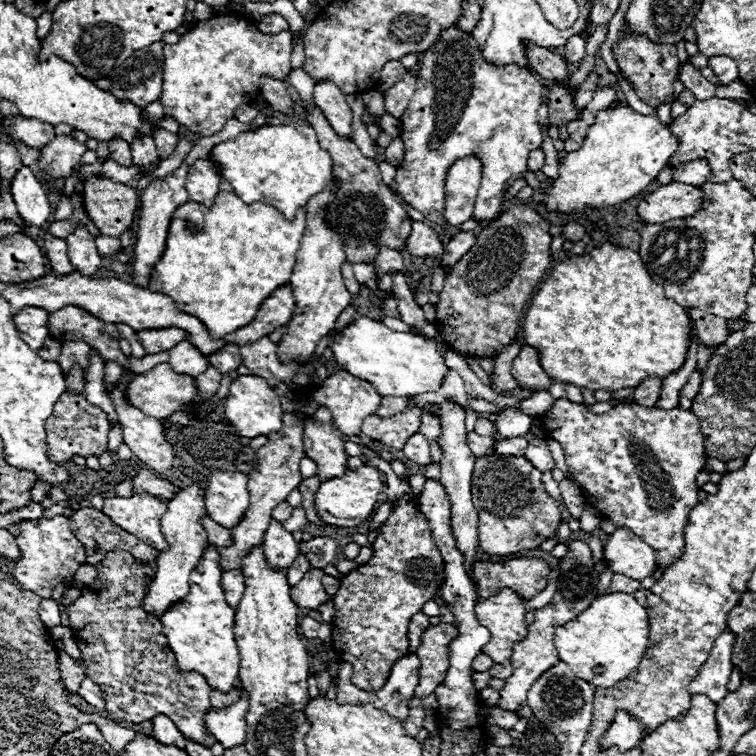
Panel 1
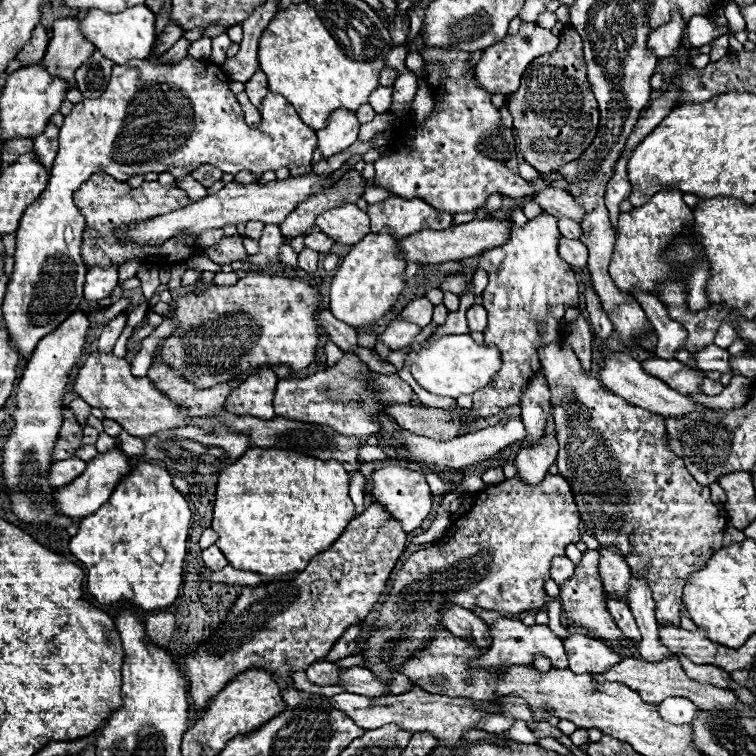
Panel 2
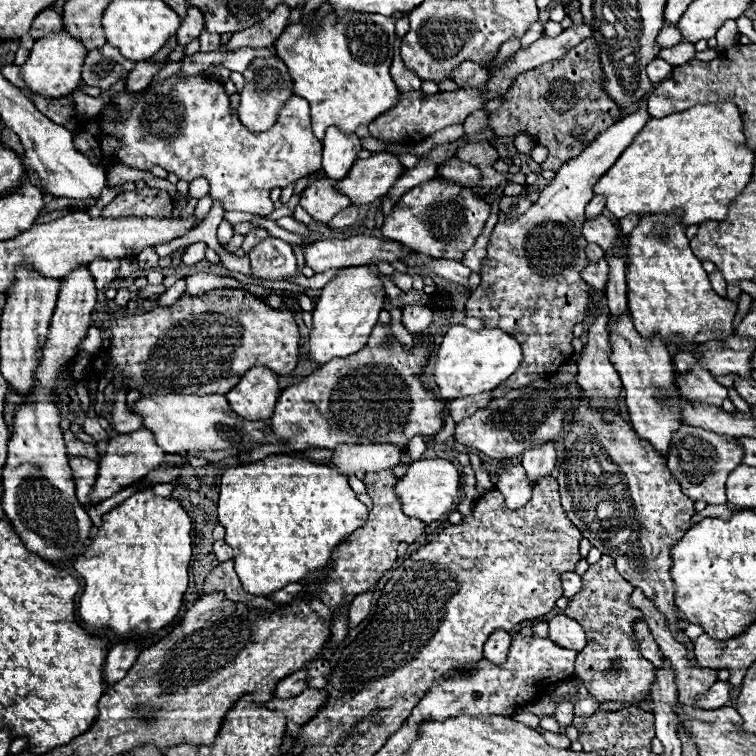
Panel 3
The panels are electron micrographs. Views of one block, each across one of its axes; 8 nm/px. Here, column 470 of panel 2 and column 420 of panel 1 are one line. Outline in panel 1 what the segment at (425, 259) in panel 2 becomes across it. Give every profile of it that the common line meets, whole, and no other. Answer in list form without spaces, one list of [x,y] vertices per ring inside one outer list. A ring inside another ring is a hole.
[[[414,222],[412,232],[406,240],[406,250],[412,256],[420,256],[420,258],[430,256],[430,258],[440,260],[442,252],[444,252],[444,246],[442,246],[438,234],[430,226],[426,226],[424,222]]]

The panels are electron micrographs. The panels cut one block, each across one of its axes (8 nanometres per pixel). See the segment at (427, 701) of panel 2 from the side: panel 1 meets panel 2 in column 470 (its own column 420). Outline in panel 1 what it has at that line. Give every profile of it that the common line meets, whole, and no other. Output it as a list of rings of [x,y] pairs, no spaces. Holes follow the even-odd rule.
[[[414,698],[414,700],[410,702],[410,714],[408,714],[408,718],[402,722],[402,726],[404,726],[404,730],[406,730],[410,736],[416,736],[418,730],[422,728],[422,724],[424,724],[424,718],[426,718],[424,708],[422,708],[420,700]]]

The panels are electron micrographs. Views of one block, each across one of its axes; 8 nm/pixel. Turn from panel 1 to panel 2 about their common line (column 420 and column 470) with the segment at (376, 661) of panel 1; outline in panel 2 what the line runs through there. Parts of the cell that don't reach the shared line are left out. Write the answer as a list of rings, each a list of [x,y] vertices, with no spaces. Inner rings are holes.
[[[546,474],[546,478],[536,486],[528,486],[520,482],[518,476],[508,478],[498,486],[486,486],[484,490],[478,492],[472,512],[458,518],[444,534],[444,538],[434,542],[434,546],[414,552],[398,572],[394,588],[390,590],[390,596],[380,608],[380,618],[376,620],[372,636],[368,638],[364,648],[364,656],[368,658],[368,668],[382,682],[390,682],[390,676],[398,672],[398,664],[410,658],[416,650],[422,650],[428,644],[428,640],[424,638],[430,638],[434,630],[444,628],[438,618],[438,604],[440,606],[458,604],[464,606],[466,610],[480,606],[486,610],[496,610],[502,616],[518,614],[532,608],[544,608],[544,604],[548,602],[544,582],[548,578],[550,562],[554,556],[564,556],[568,544],[580,540],[580,528],[582,522],[570,492],[570,484],[560,474],[558,476]],[[392,636],[404,636],[404,638],[396,642],[392,660],[382,662],[378,654],[384,650],[386,642]]]

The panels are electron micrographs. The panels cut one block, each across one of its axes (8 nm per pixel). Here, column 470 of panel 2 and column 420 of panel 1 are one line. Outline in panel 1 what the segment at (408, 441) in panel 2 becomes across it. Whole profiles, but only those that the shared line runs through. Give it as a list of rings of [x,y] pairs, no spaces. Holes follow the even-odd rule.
[[[420,432],[408,438],[408,442],[404,444],[402,452],[404,452],[410,460],[414,460],[416,464],[424,464],[424,466],[430,464],[430,442],[428,442],[426,436],[422,436]]]

